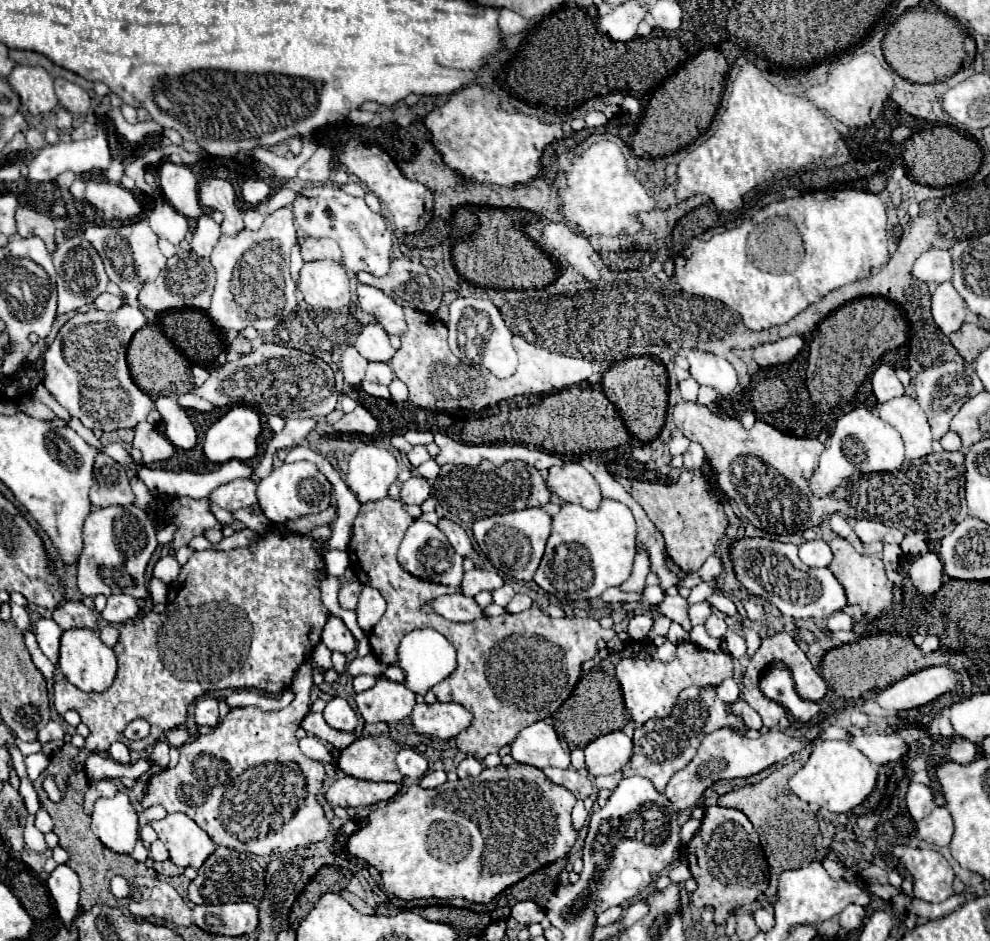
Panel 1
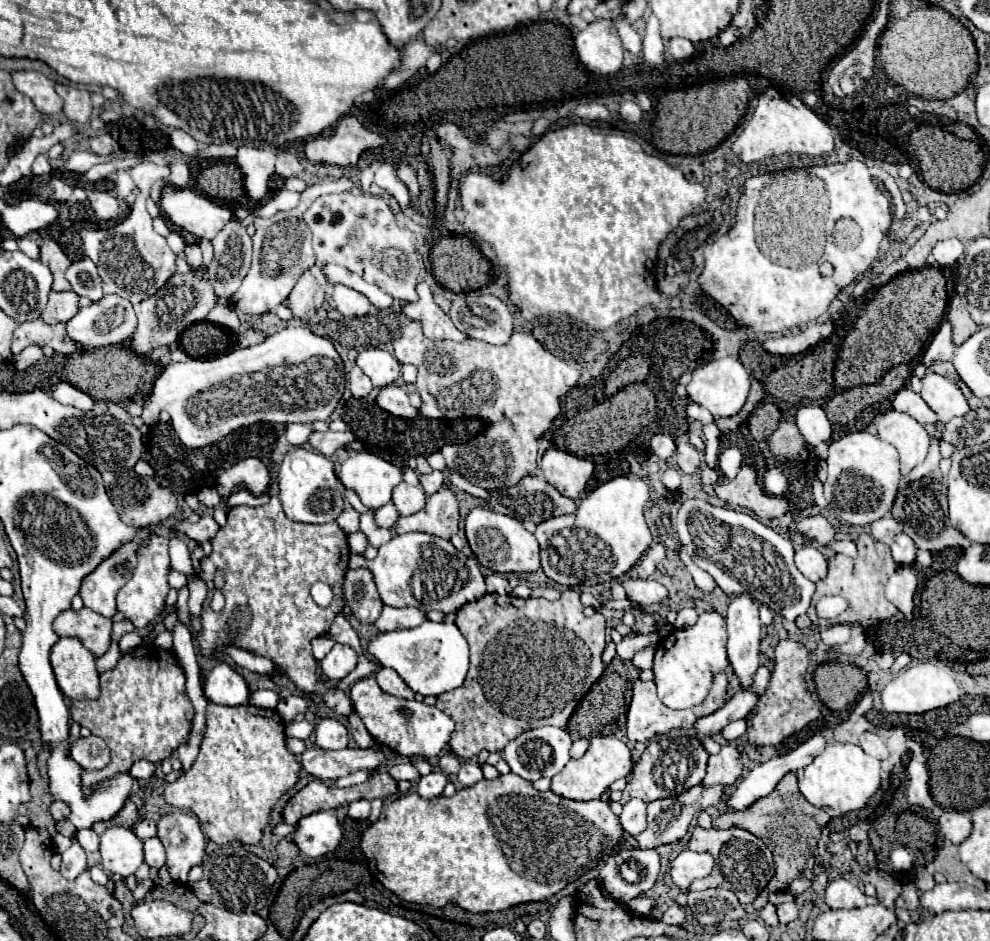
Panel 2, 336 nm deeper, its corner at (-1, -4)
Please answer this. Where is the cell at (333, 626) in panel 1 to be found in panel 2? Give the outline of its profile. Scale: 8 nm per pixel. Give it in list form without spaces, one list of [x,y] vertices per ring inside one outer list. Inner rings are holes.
[[[336,644],[322,660],[320,660],[320,668],[326,674],[328,680],[338,682],[344,676],[348,676],[358,662],[358,654],[346,646],[346,644]]]

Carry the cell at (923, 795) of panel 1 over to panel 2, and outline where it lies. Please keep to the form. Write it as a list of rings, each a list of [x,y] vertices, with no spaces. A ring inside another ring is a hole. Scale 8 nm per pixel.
[[[912,760],[908,766],[906,796],[908,796],[910,804],[922,806],[922,808],[934,808],[936,806],[932,796],[930,796],[930,788],[928,788],[928,770],[918,760]]]

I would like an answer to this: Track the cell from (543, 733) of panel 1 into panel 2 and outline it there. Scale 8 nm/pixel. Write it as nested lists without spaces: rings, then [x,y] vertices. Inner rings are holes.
[[[542,726],[542,728],[534,728],[528,730],[524,734],[520,734],[518,738],[514,738],[504,750],[502,750],[502,758],[508,762],[510,770],[526,780],[538,780],[542,776],[552,778],[554,774],[558,774],[566,762],[570,760],[570,734],[564,728],[556,728],[556,726]]]

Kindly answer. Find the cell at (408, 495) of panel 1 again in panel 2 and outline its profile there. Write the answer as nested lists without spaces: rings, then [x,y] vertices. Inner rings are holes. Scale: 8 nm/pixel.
[[[400,482],[394,492],[392,492],[392,502],[398,508],[398,514],[402,516],[410,516],[418,510],[422,510],[426,500],[426,494],[420,486],[408,486],[406,482]]]

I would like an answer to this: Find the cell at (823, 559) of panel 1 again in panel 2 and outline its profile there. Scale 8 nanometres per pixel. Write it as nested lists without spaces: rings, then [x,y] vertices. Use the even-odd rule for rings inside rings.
[[[814,546],[798,548],[796,556],[794,556],[794,562],[796,562],[796,568],[812,582],[818,582],[826,576],[826,558]]]

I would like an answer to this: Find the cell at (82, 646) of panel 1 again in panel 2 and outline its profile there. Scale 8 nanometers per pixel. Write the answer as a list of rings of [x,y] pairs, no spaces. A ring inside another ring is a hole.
[[[60,638],[50,652],[50,664],[60,692],[70,700],[100,696],[94,654],[78,638]]]

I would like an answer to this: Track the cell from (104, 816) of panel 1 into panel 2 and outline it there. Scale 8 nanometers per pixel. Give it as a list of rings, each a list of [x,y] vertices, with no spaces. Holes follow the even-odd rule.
[[[118,826],[108,828],[100,836],[100,854],[102,868],[122,880],[136,874],[136,870],[144,862],[142,840],[132,830]]]

